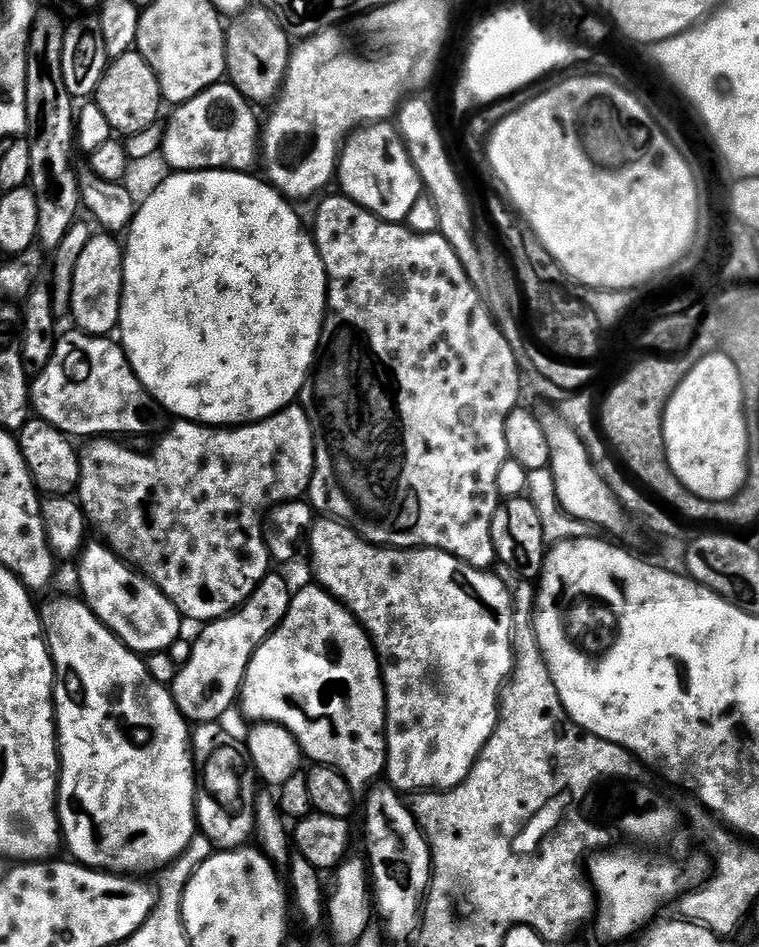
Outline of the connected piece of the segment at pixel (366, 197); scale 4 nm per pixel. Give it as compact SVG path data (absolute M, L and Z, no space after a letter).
M373 122L355 129L345 139L338 161L338 184L342 187L343 195L348 196L354 202L358 202L366 210L370 210L379 220L388 220L392 224L407 221L414 202L422 194L422 181L414 162L410 158L408 148L400 137L397 125L392 122Z

